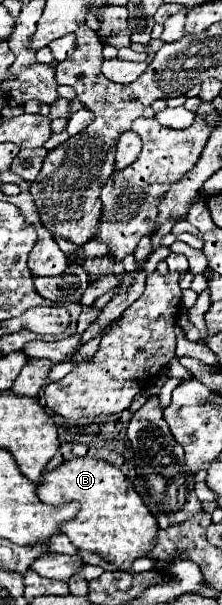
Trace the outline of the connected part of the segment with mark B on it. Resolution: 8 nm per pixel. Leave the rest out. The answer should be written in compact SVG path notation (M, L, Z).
M87 456L67 460L59 468L43 474L37 484L37 496L41 502L53 506L63 506L73 500L79 502L81 508L77 516L65 522L61 532L67 534L77 548L95 552L121 570L129 570L133 560L143 558L155 544L157 520L133 490L129 478L109 462Z

